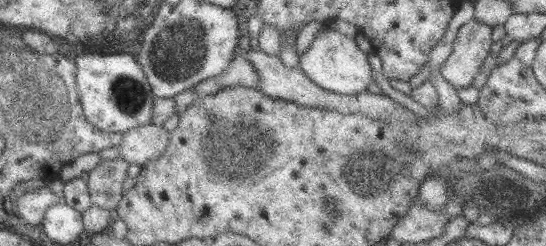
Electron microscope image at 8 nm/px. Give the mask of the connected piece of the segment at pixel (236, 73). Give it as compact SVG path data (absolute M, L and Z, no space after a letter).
M237 52L230 60L229 66L217 76L199 81L192 87L196 98L216 93L227 87L242 86L257 89L259 77L252 64L245 58L243 52Z

